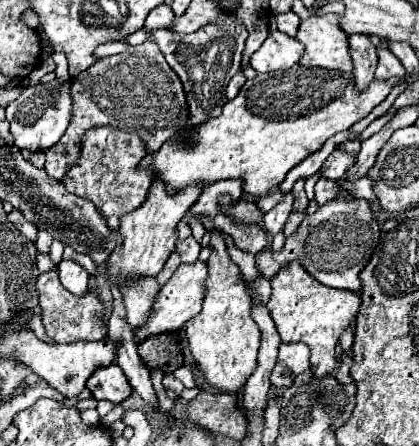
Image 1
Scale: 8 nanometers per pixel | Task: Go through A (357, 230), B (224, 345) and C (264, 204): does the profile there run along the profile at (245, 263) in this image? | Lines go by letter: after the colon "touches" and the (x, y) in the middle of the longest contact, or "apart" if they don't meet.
A: touches (257, 267)
B: touches (232, 259)
C: apart

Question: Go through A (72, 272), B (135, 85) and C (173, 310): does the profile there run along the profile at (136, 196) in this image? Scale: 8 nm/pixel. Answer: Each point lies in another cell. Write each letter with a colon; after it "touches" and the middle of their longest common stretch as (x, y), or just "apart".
A: apart
B: touches (104, 125)
C: apart

